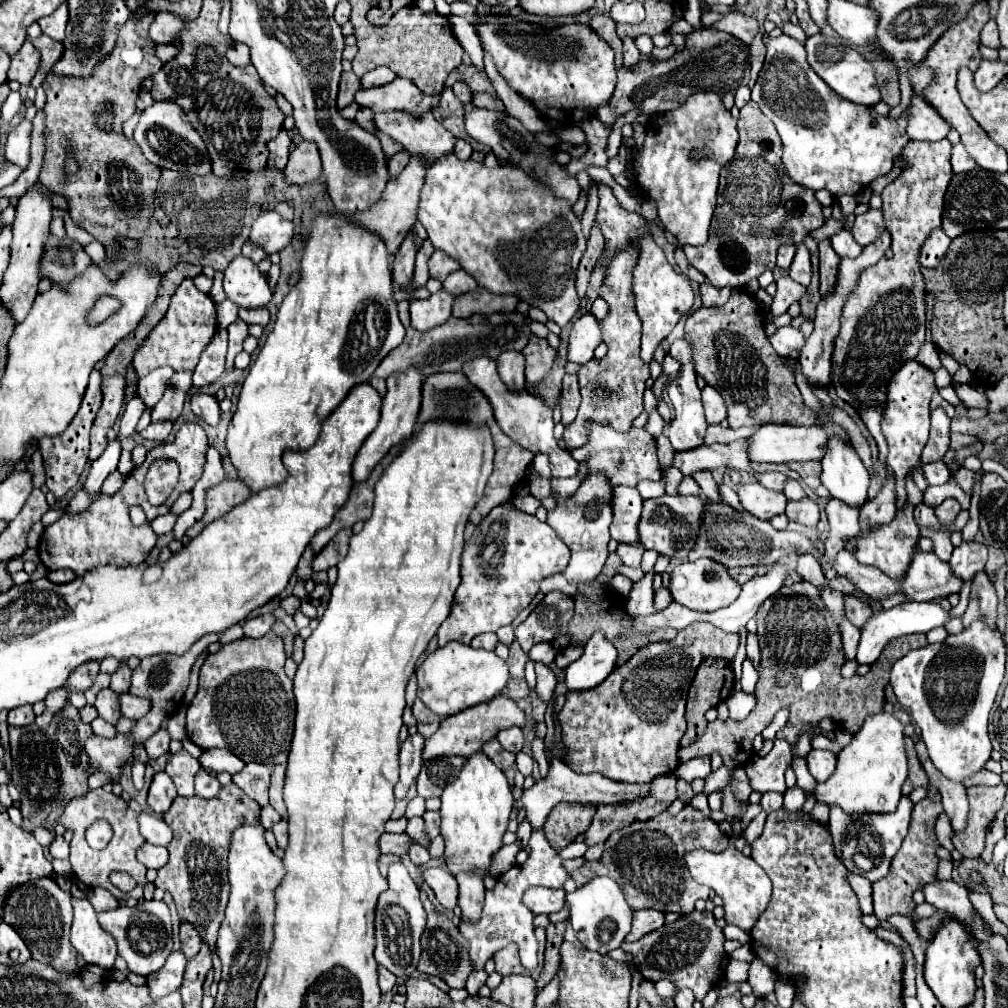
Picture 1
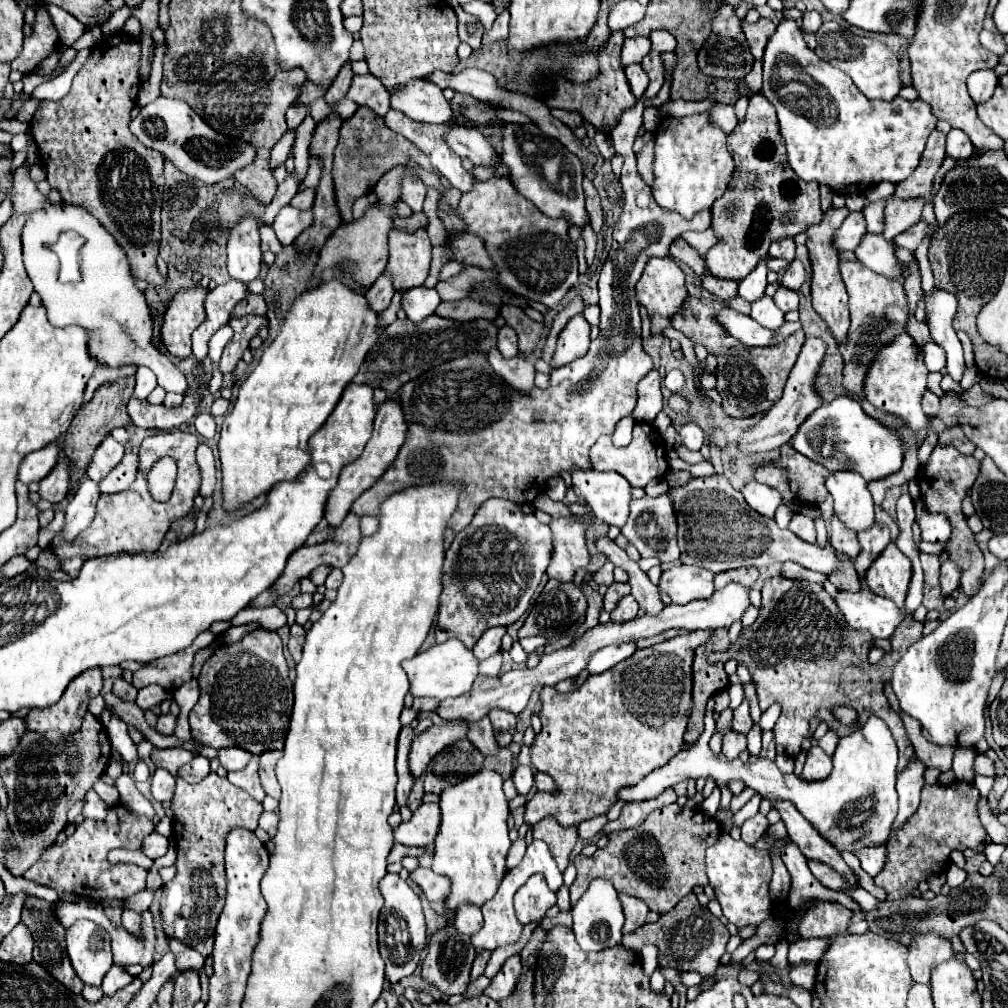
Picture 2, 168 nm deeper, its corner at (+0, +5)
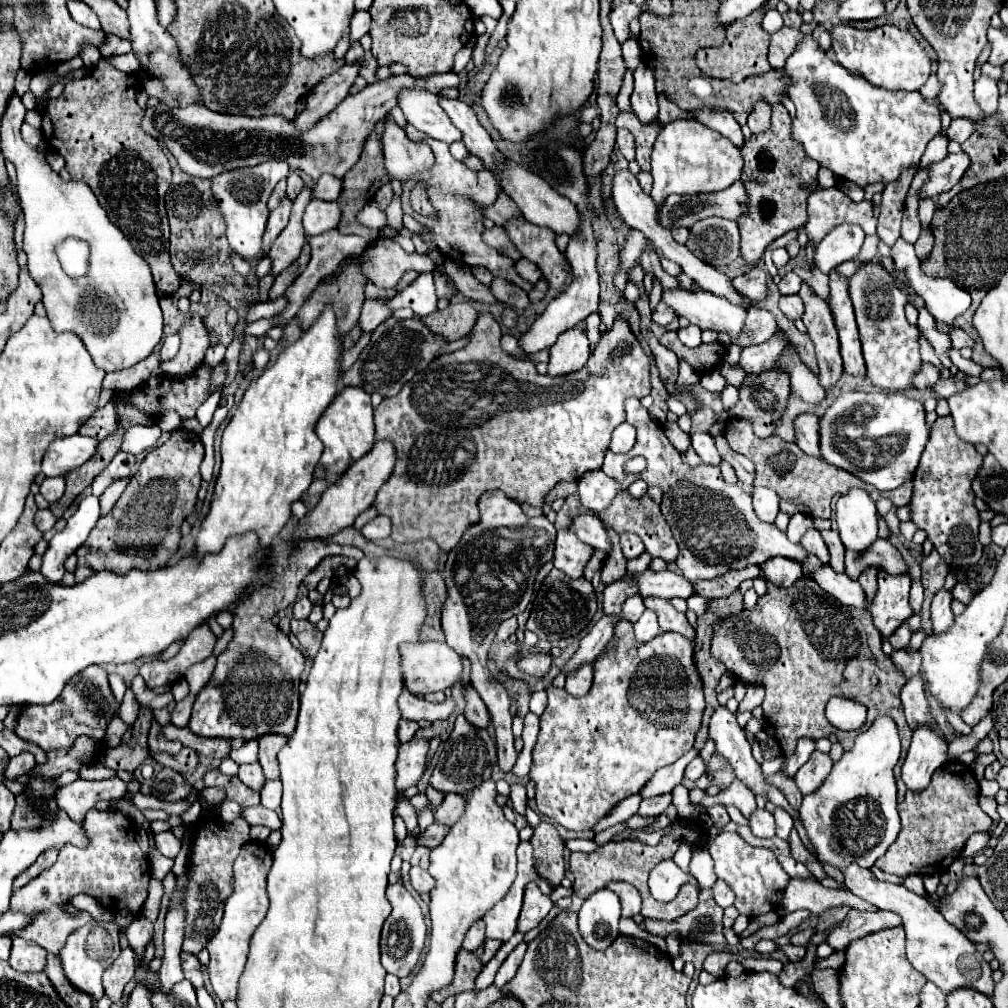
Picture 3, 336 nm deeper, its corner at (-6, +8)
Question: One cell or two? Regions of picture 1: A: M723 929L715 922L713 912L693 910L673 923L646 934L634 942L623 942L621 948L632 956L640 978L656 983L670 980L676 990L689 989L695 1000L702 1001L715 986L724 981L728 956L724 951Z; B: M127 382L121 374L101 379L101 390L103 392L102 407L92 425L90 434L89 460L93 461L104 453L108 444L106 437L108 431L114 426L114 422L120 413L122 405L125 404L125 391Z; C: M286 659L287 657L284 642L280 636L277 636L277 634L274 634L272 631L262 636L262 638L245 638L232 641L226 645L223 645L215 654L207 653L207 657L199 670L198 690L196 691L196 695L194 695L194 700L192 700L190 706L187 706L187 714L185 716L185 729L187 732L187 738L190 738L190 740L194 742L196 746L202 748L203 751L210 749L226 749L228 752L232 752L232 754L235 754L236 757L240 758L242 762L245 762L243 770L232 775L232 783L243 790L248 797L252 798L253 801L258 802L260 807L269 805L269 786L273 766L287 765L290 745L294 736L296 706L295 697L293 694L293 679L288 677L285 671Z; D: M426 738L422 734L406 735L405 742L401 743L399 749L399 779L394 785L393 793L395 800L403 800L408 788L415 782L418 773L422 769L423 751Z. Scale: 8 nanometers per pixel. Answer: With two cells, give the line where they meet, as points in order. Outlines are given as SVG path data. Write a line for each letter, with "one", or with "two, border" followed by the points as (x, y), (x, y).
A: one
B: one
C: two, border (245, 764), (258, 762), (272, 767)
D: one

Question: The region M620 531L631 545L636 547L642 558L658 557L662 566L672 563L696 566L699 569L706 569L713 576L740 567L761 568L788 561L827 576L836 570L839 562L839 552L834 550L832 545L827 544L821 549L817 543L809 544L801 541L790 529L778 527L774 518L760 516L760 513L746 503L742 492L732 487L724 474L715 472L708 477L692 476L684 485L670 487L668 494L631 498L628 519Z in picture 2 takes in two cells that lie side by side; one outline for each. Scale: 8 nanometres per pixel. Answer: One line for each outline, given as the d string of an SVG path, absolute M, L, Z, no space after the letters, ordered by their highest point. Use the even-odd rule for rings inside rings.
M713 472L708 477L692 476L684 485L670 487L668 494L676 516L681 554L678 563L706 569L713 576L740 567L761 568L788 561L826 576L836 570L839 552L832 545L821 549L817 543L801 541L790 529L778 527L774 518L760 516L724 474Z
M669 494L631 498L628 519L620 531L636 547L642 558L658 557L662 566L678 563L681 554L677 544L677 523Z

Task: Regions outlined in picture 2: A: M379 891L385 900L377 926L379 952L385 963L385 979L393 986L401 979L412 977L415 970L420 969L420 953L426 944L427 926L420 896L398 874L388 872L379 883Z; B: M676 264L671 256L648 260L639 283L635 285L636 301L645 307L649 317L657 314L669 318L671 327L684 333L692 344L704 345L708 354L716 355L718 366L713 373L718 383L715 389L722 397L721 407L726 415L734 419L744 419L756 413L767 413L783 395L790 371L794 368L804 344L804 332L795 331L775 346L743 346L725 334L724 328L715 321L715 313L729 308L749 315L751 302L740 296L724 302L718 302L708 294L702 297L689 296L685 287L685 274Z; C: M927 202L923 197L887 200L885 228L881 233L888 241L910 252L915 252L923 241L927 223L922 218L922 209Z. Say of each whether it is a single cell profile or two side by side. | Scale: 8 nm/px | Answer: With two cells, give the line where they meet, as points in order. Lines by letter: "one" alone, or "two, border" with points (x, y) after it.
A: one
B: two, border (689, 296), (680, 307), (669, 318)
C: two, border (921, 220), (900, 232), (893, 240)

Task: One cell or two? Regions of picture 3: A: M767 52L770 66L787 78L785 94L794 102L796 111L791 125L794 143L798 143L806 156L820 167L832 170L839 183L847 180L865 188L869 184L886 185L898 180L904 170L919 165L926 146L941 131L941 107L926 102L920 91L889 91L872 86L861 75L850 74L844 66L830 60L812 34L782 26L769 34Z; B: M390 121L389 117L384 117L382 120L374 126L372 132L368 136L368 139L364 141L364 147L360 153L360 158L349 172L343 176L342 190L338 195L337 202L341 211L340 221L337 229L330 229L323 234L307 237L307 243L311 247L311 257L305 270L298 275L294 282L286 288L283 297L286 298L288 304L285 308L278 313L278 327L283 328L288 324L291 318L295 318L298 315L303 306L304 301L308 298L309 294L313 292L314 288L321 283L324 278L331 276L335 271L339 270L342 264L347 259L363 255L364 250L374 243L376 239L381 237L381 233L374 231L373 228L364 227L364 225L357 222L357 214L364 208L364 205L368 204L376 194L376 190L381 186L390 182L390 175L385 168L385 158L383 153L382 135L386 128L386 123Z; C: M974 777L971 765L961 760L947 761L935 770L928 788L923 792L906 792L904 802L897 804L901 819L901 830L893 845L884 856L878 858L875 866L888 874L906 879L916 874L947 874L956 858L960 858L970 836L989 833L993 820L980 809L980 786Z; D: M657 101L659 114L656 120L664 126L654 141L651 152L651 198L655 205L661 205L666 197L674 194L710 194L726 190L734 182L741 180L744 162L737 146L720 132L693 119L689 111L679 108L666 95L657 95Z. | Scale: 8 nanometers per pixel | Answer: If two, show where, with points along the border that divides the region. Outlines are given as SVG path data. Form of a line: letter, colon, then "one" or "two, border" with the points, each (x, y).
A: two, border (803, 34), (785, 60), (782, 71)
B: two, border (336, 229), (342, 233), (359, 235), (368, 245)
C: one
D: two, border (692, 118), (676, 118), (664, 125)

